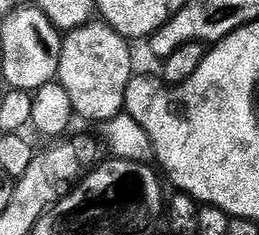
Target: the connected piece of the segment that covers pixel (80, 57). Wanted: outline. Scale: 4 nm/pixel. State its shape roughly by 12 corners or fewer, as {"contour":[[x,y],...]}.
{"contour":[[103,22],[63,37],[58,82],[79,119],[124,112],[129,41]]}

